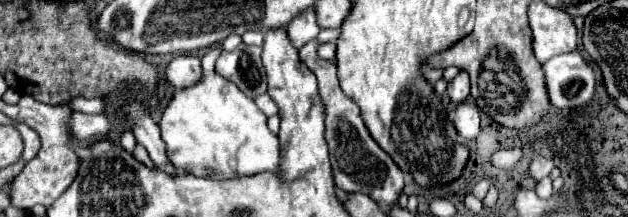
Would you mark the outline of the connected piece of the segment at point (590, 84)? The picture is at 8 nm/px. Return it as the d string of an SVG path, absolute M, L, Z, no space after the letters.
M579 52L555 56L543 64L549 100L555 108L587 106L597 88L595 72Z

